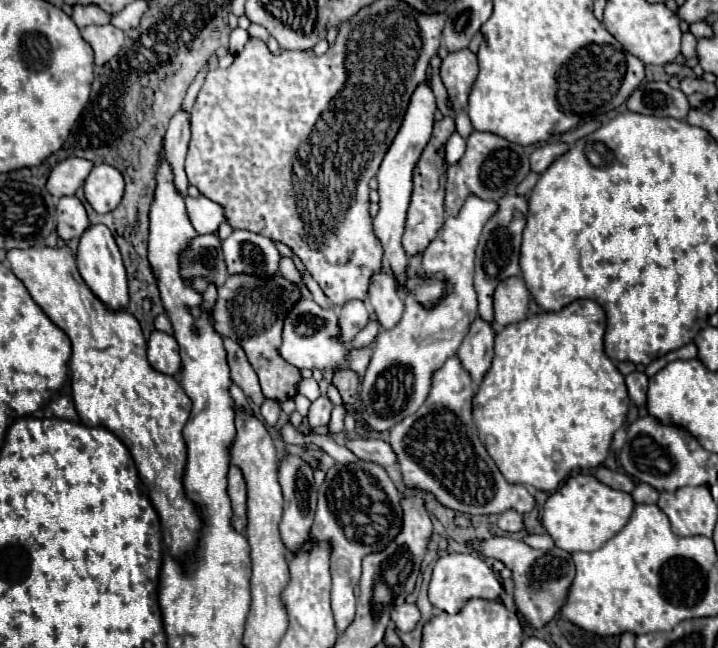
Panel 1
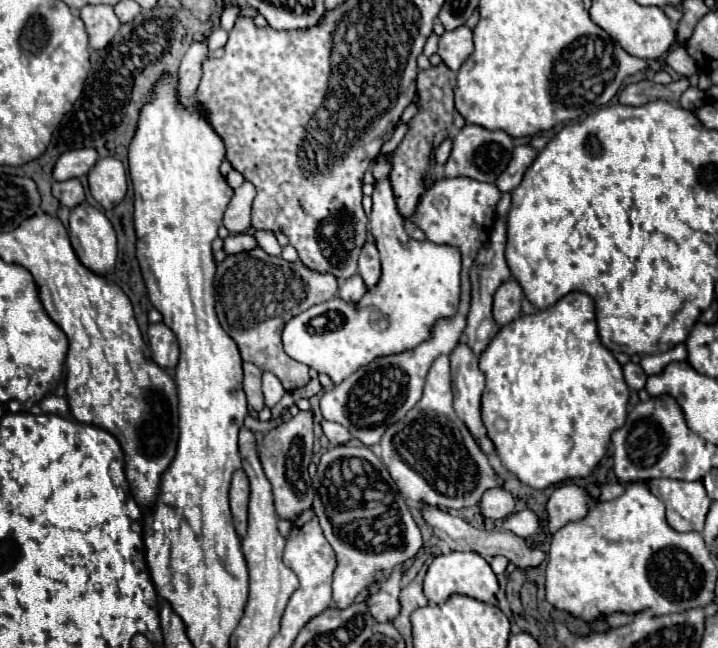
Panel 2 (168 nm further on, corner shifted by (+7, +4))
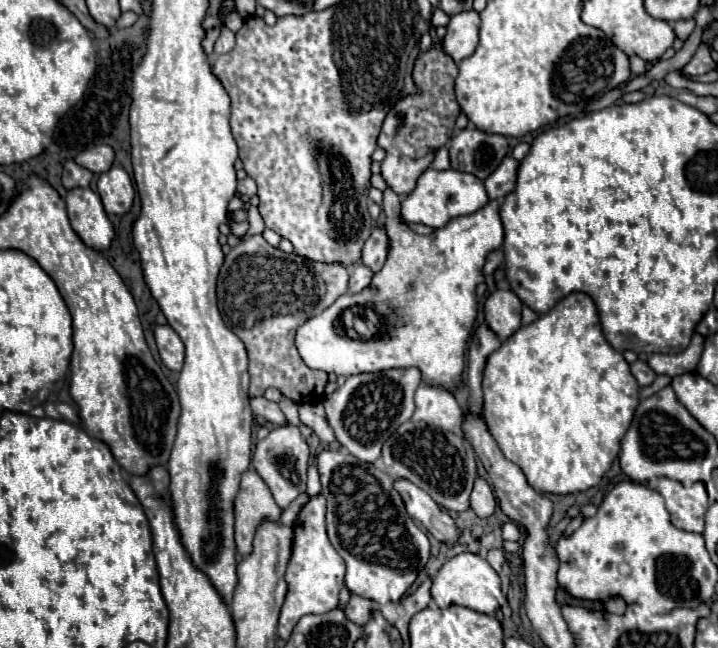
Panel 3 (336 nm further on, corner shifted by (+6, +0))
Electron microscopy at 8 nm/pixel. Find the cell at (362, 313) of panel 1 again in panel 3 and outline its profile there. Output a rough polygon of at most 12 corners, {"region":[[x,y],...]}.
{"region":[[363,262],[349,266],[349,292],[369,286],[373,270]]}

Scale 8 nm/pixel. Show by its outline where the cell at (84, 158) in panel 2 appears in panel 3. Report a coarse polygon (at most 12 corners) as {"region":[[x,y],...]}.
{"region":[[107,144],[81,152],[77,162],[95,174],[113,166],[115,152]]}

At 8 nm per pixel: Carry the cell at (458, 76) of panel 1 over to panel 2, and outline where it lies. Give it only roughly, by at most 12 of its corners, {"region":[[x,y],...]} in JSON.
{"region":[[466,26],[444,32],[438,56],[452,72],[472,56]]}

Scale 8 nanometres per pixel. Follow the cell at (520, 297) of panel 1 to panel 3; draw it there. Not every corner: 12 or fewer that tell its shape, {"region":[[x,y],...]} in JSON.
{"region":[[497,290],[485,324],[507,340],[521,326],[521,300]]}

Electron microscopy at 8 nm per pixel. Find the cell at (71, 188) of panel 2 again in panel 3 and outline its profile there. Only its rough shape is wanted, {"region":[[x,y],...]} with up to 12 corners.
{"region":[[75,160],[63,166],[63,186],[89,186],[93,172]]}

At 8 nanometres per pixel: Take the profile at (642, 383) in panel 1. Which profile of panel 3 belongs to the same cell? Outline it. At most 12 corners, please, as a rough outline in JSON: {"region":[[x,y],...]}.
{"region":[[635,360],[631,372],[639,386],[649,386],[655,372],[645,360]]}

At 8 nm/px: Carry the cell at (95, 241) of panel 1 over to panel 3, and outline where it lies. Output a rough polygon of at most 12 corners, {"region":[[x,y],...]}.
{"region":[[91,188],[67,190],[71,226],[95,250],[115,230],[101,196]]}

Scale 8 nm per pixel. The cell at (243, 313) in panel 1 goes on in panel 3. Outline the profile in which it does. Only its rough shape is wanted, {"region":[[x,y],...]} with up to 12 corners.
{"region":[[261,234],[231,248],[217,300],[249,354],[249,398],[323,400],[295,332],[345,294],[341,262]]}

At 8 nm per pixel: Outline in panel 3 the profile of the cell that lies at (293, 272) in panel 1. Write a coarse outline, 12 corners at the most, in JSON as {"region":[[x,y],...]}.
{"region":[[249,206],[247,234],[263,234],[265,224],[257,206]]}

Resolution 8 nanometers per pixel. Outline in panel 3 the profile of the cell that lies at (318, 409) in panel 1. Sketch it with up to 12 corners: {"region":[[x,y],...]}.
{"region":[[297,426],[257,442],[253,466],[279,508],[305,492],[309,446]]}

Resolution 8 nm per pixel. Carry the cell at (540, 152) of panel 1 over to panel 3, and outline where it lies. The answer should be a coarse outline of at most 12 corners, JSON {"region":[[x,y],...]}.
{"region":[[505,156],[483,180],[489,200],[501,200],[517,180],[517,160]]}

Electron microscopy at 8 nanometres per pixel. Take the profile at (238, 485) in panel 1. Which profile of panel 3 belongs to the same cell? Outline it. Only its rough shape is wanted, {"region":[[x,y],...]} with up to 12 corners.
{"region":[[255,470],[235,498],[235,544],[253,550],[261,522],[279,522],[281,508]]}

